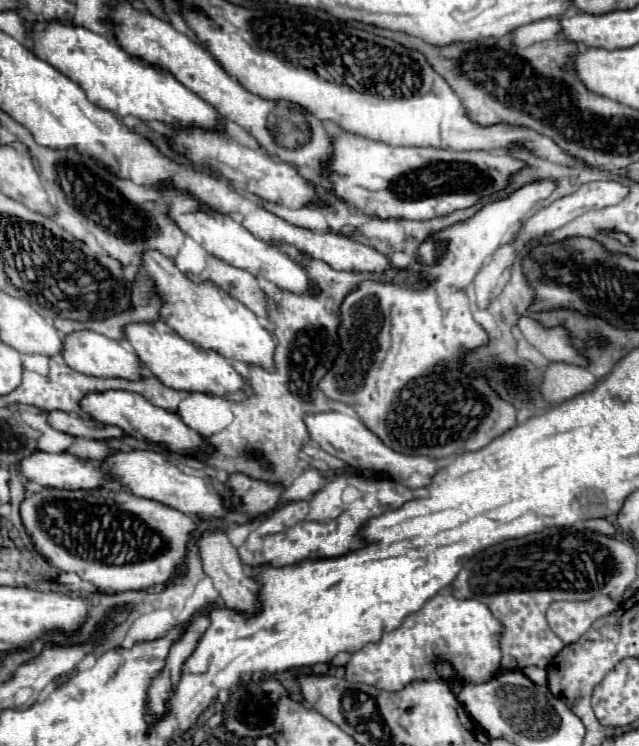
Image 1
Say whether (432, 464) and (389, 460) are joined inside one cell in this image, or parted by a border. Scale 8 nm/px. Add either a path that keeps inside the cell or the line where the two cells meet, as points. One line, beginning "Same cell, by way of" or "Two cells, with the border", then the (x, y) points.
Same cell, by way of (411, 464)

